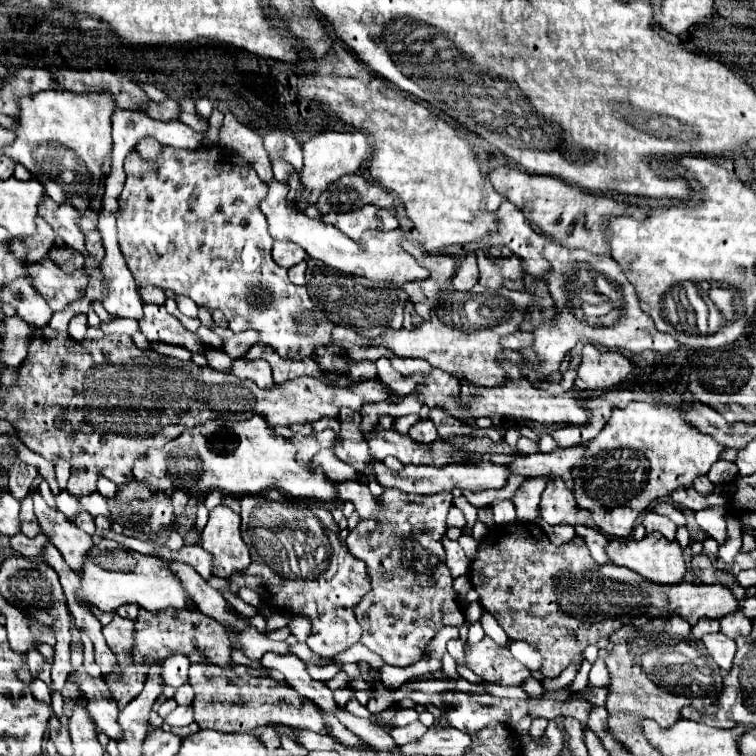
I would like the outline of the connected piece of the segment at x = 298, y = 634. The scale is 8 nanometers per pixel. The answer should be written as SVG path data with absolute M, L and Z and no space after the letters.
M292 617L288 629L300 643L305 642L311 629L310 620L307 617Z

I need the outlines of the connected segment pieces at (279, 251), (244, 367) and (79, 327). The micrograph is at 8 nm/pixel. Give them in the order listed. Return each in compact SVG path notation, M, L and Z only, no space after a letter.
M276 241L274 243L274 249L272 249L272 259L280 267L290 269L292 265L304 261L306 259L306 253L302 253L302 247L300 245L294 245L294 243L288 243L288 241Z
M244 357L232 361L228 373L240 377L240 379L252 379L258 387L274 387L274 379L272 379L272 369L266 361L258 359L258 361L246 361Z
M76 315L70 319L70 325L68 325L68 333L74 337L74 339L82 339L86 335L86 315Z

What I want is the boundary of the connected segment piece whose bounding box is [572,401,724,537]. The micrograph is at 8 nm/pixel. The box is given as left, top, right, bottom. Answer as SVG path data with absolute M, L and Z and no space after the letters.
M632 401L624 409L614 409L604 431L588 443L584 457L574 465L574 499L580 509L592 513L594 525L612 537L628 537L638 513L648 511L654 499L670 495L674 489L706 475L720 459L724 447L712 437L690 429L680 413L666 405Z

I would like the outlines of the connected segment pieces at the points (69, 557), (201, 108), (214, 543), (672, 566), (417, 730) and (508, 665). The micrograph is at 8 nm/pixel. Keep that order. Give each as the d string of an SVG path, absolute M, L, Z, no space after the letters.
M34 489L34 515L40 525L42 535L50 539L50 543L62 553L66 563L80 573L82 565L86 561L86 553L94 545L92 537L84 531L80 531L64 513L60 513L56 507L50 507L38 489Z
M202 96L196 100L196 111L197 113L203 117L208 119L213 112L214 103L207 96Z
M218 505L210 511L202 531L202 547L212 555L212 573L228 579L250 565L250 551L240 535L240 515Z
M650 533L640 541L634 539L612 539L606 545L606 555L614 565L626 567L638 575L642 575L644 579L658 583L658 585L676 585L682 581L684 573L686 573L686 563L684 563L684 555L682 549L678 545L678 541L668 541L664 535L660 533Z
M414 721L406 727L398 727L398 729L392 729L390 735L392 739L398 743L398 745L404 745L404 743L412 743L412 741L418 741L422 735L424 735L426 727L420 723L420 721Z
M484 637L466 653L466 666L480 679L498 685L520 685L530 671L518 663L508 649L496 645L490 637Z

